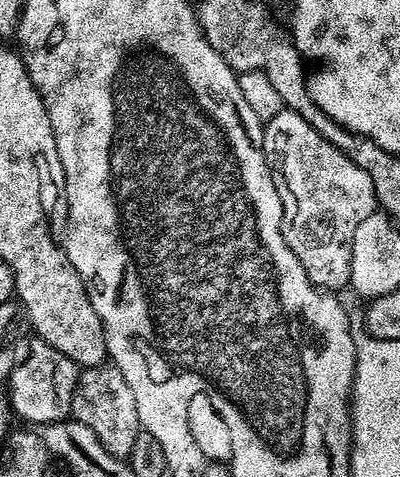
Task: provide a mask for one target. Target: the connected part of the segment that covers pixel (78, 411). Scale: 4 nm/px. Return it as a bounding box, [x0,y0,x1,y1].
[72,366,142,458]

